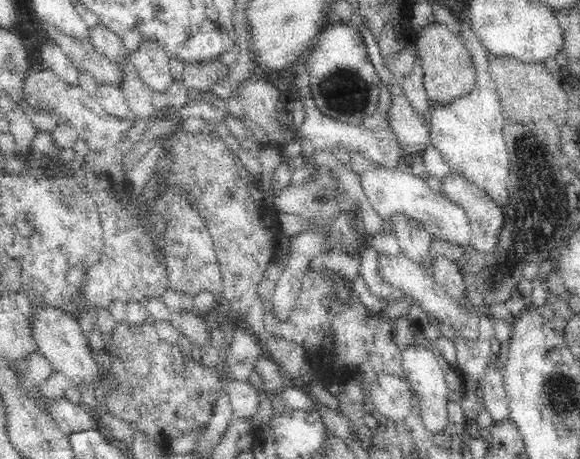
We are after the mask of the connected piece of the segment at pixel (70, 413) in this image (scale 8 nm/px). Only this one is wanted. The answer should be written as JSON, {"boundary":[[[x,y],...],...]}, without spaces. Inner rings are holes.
{"boundary":[[[65,397],[54,402],[37,401],[36,403],[45,409],[50,409],[51,415],[55,417],[61,430],[69,436],[74,433],[81,433],[81,431],[89,431],[89,429],[102,428],[96,414],[81,403],[75,404]]]}

